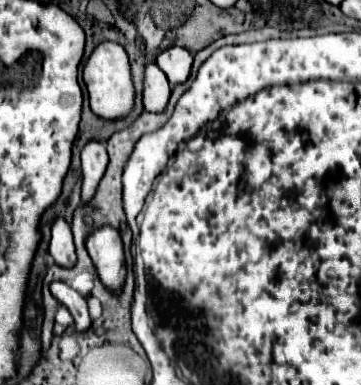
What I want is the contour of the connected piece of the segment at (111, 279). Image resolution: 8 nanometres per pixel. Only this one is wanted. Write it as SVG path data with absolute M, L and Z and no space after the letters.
M99 226L87 236L87 252L97 268L101 282L111 290L121 290L125 280L125 260L121 234L113 226Z

